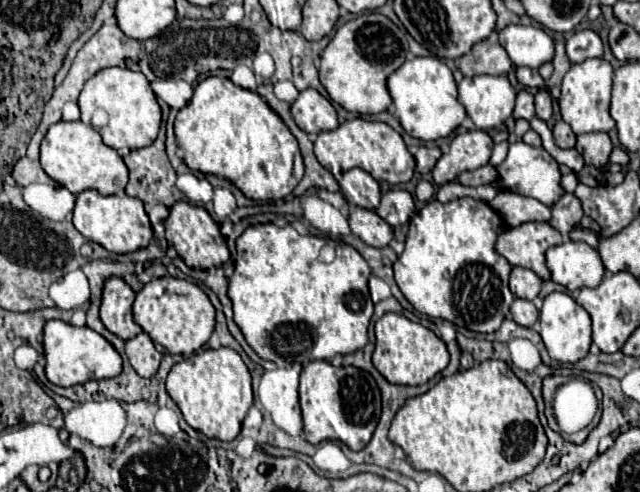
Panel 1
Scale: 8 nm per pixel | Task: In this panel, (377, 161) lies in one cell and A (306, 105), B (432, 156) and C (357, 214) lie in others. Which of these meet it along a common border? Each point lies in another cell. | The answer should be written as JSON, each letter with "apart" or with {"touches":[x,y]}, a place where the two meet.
{"A":{"touches":[326,130]},"B":{"touches":[414,159]},"C":"apart"}

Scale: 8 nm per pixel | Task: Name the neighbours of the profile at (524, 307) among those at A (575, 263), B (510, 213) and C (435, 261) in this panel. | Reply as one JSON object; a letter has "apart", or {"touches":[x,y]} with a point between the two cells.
{"A":"apart","B":"apart","C":{"touches":[511,303]}}

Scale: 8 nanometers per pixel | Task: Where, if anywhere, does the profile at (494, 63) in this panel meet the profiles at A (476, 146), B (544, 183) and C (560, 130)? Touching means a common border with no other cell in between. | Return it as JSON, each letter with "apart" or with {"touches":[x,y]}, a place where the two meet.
{"A":"apart","B":"apart","C":"apart"}

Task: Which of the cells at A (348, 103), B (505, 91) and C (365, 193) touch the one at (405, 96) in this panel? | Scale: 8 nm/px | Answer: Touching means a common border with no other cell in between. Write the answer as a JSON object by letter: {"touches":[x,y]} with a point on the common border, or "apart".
{"A":{"touches":[388,78]},"B":{"touches":[460,102]},"C":"apart"}

